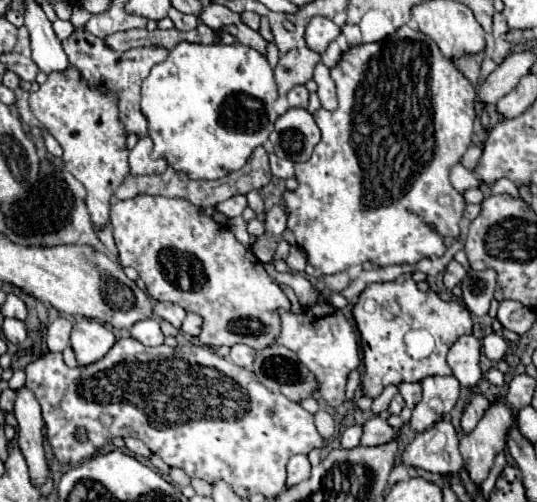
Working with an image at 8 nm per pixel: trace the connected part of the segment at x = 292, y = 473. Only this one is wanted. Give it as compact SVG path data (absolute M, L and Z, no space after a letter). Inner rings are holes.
M296 454L288 462L288 480L286 486L294 486L310 476L310 460L306 454Z

